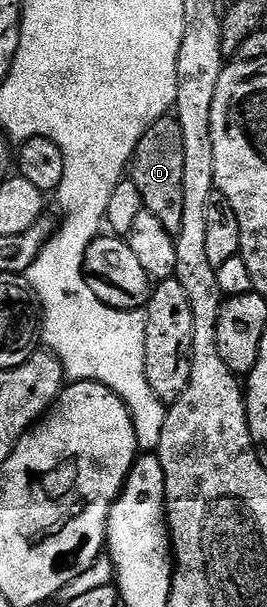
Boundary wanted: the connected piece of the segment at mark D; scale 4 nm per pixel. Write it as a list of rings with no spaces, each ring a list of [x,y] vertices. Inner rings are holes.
[[[172,115],[160,116],[139,138],[131,161],[131,179],[139,190],[144,211],[155,214],[164,229],[176,234],[183,226],[183,130],[179,130],[179,122]]]

